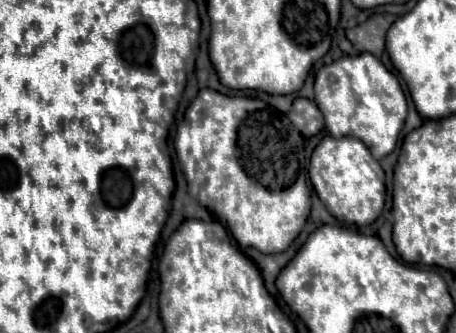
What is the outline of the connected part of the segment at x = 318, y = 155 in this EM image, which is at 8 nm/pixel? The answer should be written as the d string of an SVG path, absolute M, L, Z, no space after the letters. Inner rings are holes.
M325 135L311 155L309 179L327 207L327 211L347 225L371 225L385 205L385 183L379 163L371 157L367 145L355 137L335 139Z

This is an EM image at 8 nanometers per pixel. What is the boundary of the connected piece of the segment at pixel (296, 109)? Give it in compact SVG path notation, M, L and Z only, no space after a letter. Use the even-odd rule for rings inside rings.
M297 97L289 111L291 123L301 131L303 137L313 137L323 129L323 115L317 105L309 99Z

